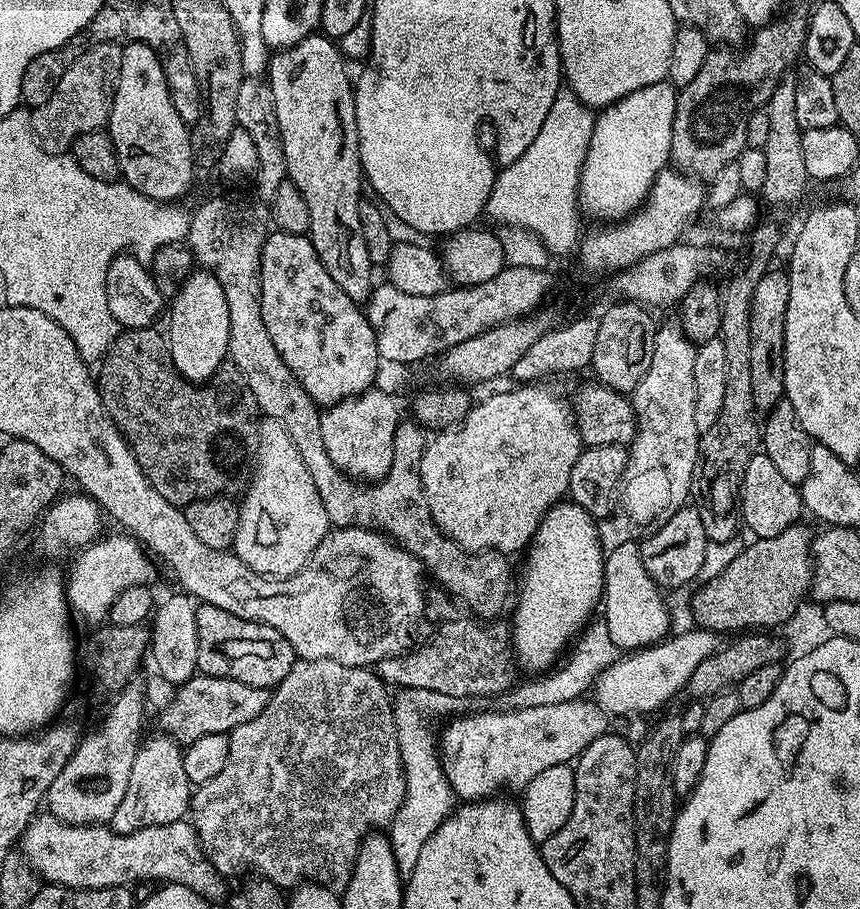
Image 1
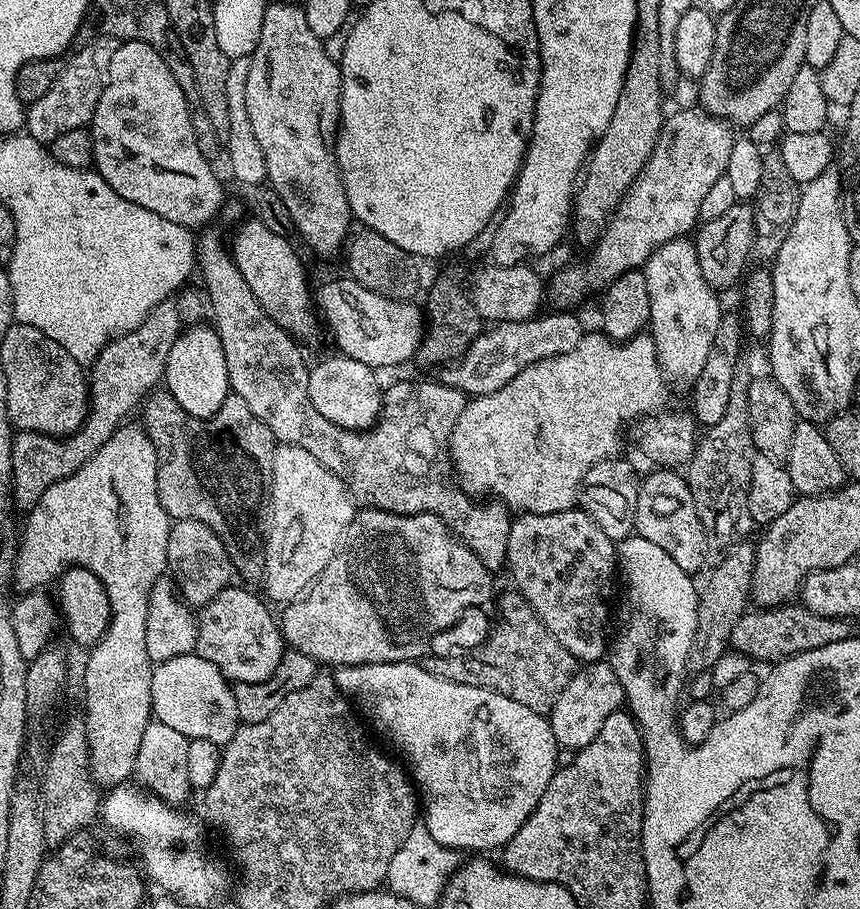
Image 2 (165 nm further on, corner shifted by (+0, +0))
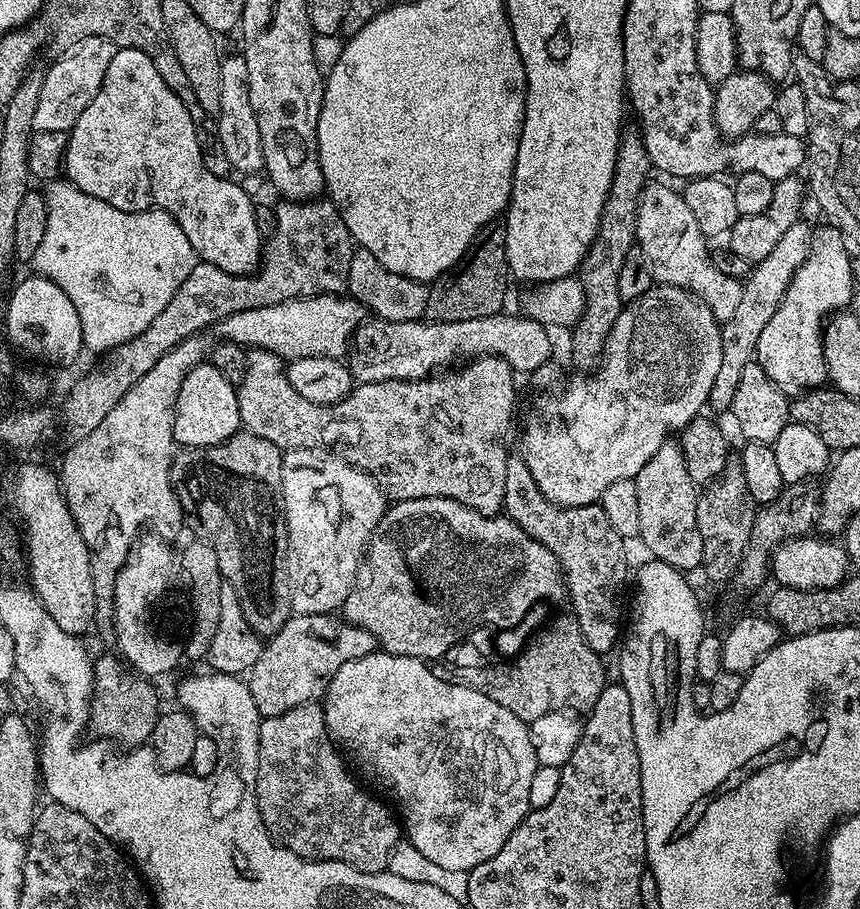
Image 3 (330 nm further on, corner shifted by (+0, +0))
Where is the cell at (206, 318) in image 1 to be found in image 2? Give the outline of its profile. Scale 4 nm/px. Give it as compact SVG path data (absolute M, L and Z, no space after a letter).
M198 323L185 327L170 350L168 365L164 371L163 383L166 390L190 414L199 420L208 420L220 409L222 402L230 394L226 354L215 327Z

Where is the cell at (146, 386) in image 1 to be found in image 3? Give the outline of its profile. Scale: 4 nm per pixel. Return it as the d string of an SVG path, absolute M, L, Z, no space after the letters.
M247 430L235 432L228 440L223 440L222 443L215 444L209 448L184 448L177 451L172 458L172 489L176 491L176 496L180 500L181 506L184 507L185 513L191 519L192 516L196 519L196 528L201 532L197 533L211 546L214 554L218 554L218 566L220 567L221 577L230 586L234 586L234 590L240 596L242 614L246 614L246 622L250 622L250 626L261 638L278 634L280 627L288 621L289 616L293 615L292 603L290 602L290 594L287 587L280 586L280 588L276 588L275 582L272 581L276 576L276 572L283 573L288 567L288 527L284 517L284 499L282 498L283 461L282 450L278 446L274 446L274 442L266 442L266 438L258 438L258 434Z

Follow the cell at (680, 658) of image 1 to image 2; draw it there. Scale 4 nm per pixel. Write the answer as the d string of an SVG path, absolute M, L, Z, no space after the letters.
M585 663L570 678L566 690L558 694L558 702L554 702L552 707L550 719L557 745L571 750L590 746L590 742L594 742L594 734L602 730L602 722L606 722L610 714L621 711L625 704L624 687L614 674L611 663Z

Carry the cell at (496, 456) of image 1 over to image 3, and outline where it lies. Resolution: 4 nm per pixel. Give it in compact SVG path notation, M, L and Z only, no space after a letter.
M669 284L653 286L649 292L643 292L637 300L629 300L621 307L618 322L614 322L614 330L610 330L610 338L606 338L604 354L600 357L595 371L591 374L580 374L577 380L570 381L568 385L565 383L564 392L541 395L544 397L529 410L528 417L524 420L524 437L520 440L521 449L519 448L518 455L526 462L530 474L534 474L534 482L538 482L538 490L542 490L542 494L551 504L558 504L562 508L573 508L597 503L606 486L612 485L613 482L635 480L638 470L642 470L642 466L646 466L646 462L650 462L650 458L654 458L657 450L669 439L668 432L679 433L691 420L695 420L705 411L710 398L710 386L714 386L714 378L718 374L719 364L722 363L721 327L721 321L714 318L712 311L699 298L678 286Z

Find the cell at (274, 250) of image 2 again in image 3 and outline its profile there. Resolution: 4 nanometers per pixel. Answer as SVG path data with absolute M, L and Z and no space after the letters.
M117 48L114 58L110 58L106 78L102 78L102 86L98 94L94 94L94 102L82 110L68 133L63 175L68 183L78 186L78 190L102 198L102 202L110 202L110 206L123 212L145 212L151 208L169 212L178 226L182 226L182 234L190 238L190 246L194 246L203 263L218 266L218 270L226 270L226 274L250 276L259 269L262 255L256 204L248 197L247 190L232 178L206 170L200 146L200 132L190 118L190 110L186 110L182 98L162 82L162 74L158 74L154 62L150 62L142 50Z

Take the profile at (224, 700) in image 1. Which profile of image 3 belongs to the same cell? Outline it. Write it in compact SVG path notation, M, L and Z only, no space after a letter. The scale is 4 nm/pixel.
M293 614L278 630L278 634L267 637L260 649L258 662L247 673L246 683L254 698L254 706L258 706L261 717L286 714L286 710L294 710L294 706L311 704L319 701L327 692L334 674L346 666L346 662L366 658L377 651L378 645L370 630L362 630L362 626L354 626L351 622L336 614L319 616L302 616Z

